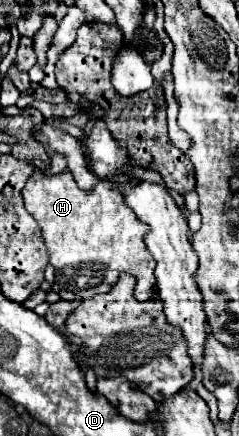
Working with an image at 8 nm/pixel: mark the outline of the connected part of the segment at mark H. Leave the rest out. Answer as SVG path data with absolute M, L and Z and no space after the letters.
M36 169L23 188L23 200L25 210L37 220L43 232L49 264L57 270L57 286L73 292L79 298L91 298L96 294L108 292L110 289L107 288L111 288L117 282L119 274L125 271L137 280L135 298L149 300L155 296L155 260L151 258L151 252L143 242L147 226L139 222L135 212L123 202L123 196L111 186L109 180L101 180L93 190L83 192L67 170L57 176L46 176L42 170Z

